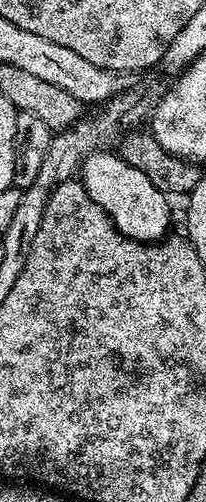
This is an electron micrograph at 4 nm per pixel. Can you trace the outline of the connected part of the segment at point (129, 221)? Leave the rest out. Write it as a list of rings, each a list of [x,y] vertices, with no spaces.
[[[105,150],[85,156],[83,164],[78,169],[86,194],[106,210],[106,214],[114,222],[121,234],[131,240],[139,240],[141,244],[159,242],[169,235],[168,223],[172,220],[172,212],[168,209],[169,197],[159,192],[132,164],[127,164],[115,151]]]

